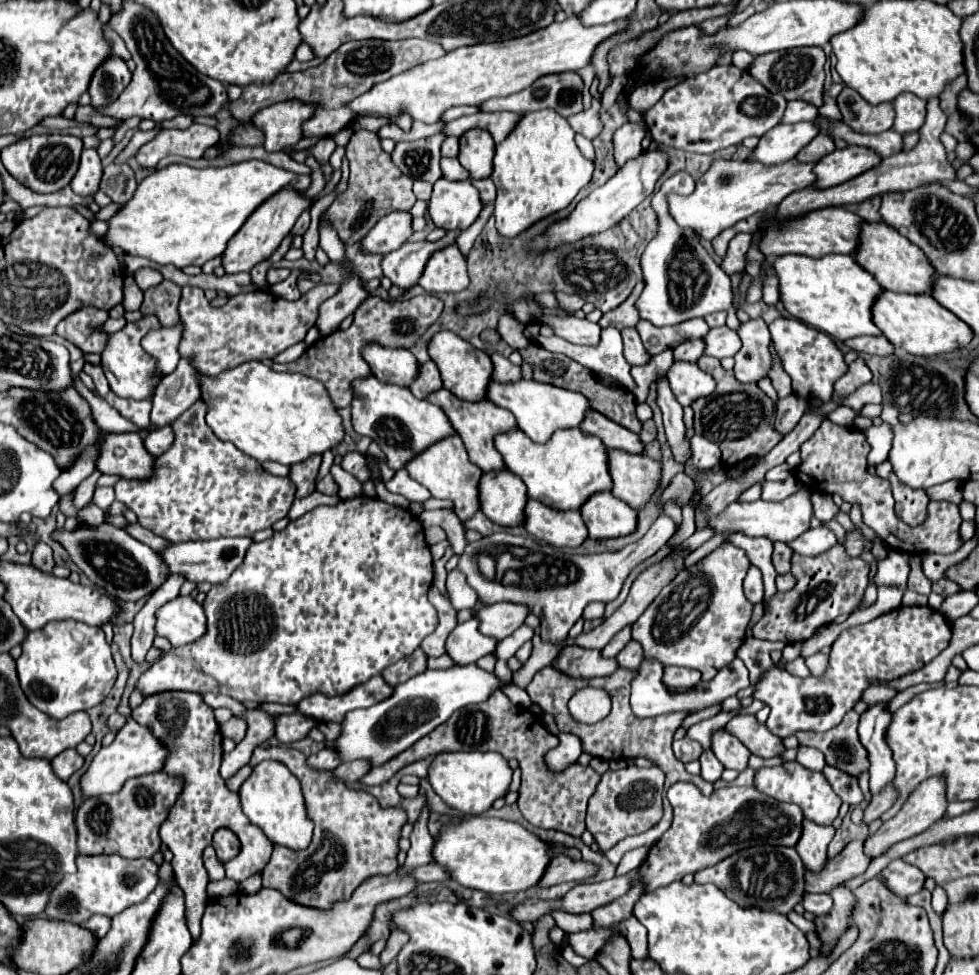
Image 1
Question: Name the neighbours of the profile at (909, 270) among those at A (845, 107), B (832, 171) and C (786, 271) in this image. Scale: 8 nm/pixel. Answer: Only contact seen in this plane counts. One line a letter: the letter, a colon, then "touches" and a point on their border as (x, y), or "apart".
A: apart
B: apart
C: touches (869, 272)

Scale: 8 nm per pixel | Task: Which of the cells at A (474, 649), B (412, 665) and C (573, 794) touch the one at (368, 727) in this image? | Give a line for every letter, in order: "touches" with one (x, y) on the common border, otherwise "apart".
A: touches (465, 664)
B: touches (410, 678)
C: touches (435, 728)

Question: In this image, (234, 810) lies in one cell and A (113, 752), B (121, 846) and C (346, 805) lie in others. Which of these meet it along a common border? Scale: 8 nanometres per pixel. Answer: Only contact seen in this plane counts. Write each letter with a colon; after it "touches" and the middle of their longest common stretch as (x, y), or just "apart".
A: touches (153, 736)
B: touches (173, 803)
C: touches (269, 859)

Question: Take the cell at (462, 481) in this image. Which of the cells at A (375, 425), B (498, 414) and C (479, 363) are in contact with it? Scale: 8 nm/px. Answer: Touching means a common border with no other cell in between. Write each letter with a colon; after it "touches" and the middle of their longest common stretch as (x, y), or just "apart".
A: touches (429, 446)
B: touches (467, 453)
C: apart

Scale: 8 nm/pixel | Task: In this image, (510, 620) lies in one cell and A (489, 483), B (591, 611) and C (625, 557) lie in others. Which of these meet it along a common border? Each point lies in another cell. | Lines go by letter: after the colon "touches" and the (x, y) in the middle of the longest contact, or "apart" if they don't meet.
A: apart
B: apart
C: touches (510, 602)

